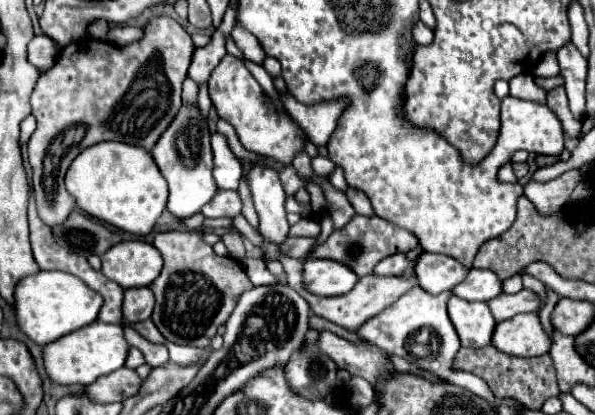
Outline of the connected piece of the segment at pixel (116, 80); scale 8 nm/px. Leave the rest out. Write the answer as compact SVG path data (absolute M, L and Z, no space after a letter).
M171 16L151 18L143 26L143 32L145 36L137 40L137 44L129 44L125 48L117 48L115 44L89 36L77 40L61 50L55 66L35 84L35 90L31 94L31 114L37 118L37 130L27 142L27 160L33 170L31 186L37 200L37 212L47 226L63 224L77 206L63 184L65 172L77 158L77 154L103 140L129 142L133 146L151 150L181 106L181 84L187 76L187 68L195 48L191 36Z

